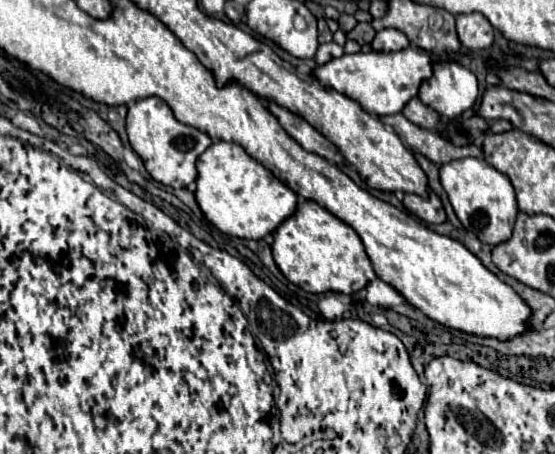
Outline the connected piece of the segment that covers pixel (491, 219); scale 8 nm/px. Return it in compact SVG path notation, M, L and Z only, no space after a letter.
M466 157L454 163L442 165L440 181L442 181L444 191L448 193L448 199L454 207L456 217L466 227L466 231L470 231L482 243L492 245L492 247L510 239L516 215L518 215L518 205L516 205L514 187L506 175L490 167L486 161Z

